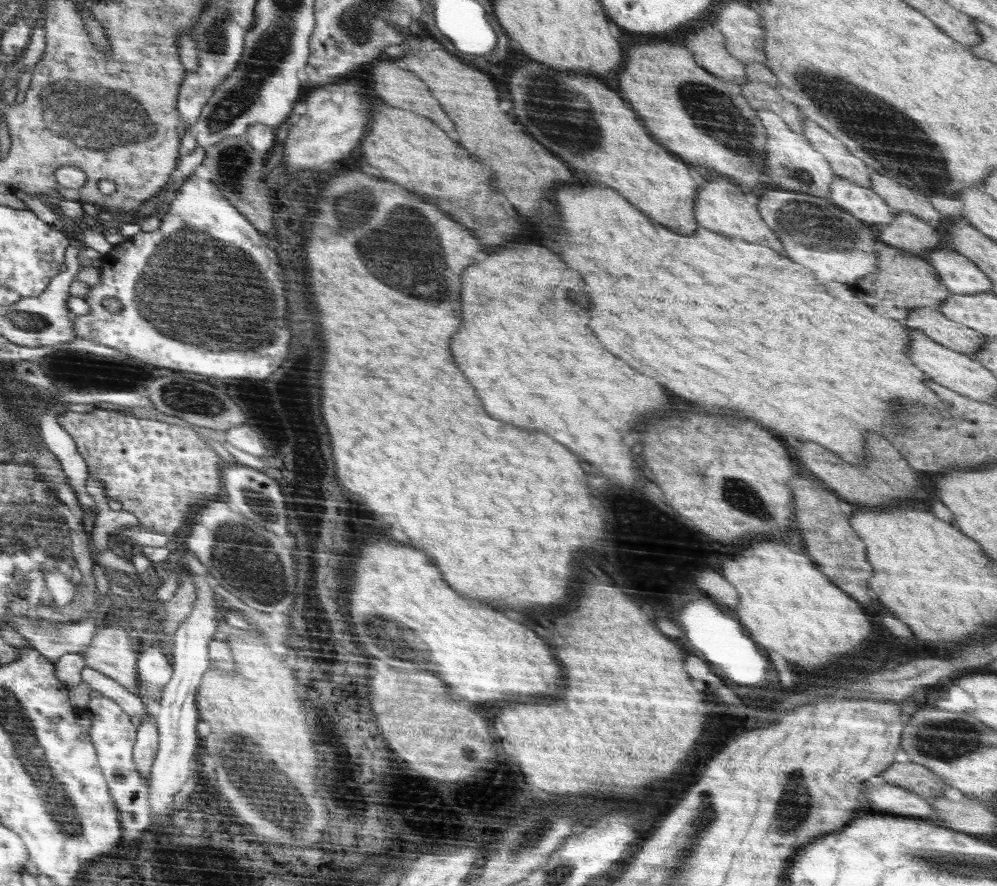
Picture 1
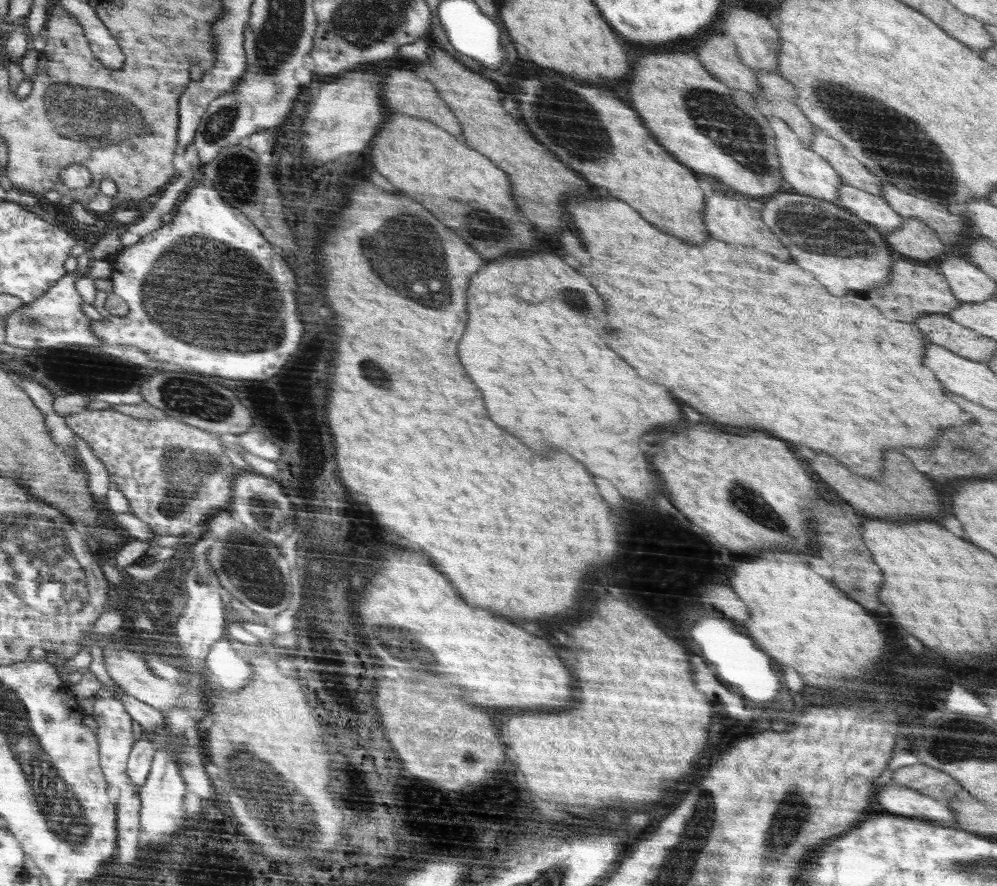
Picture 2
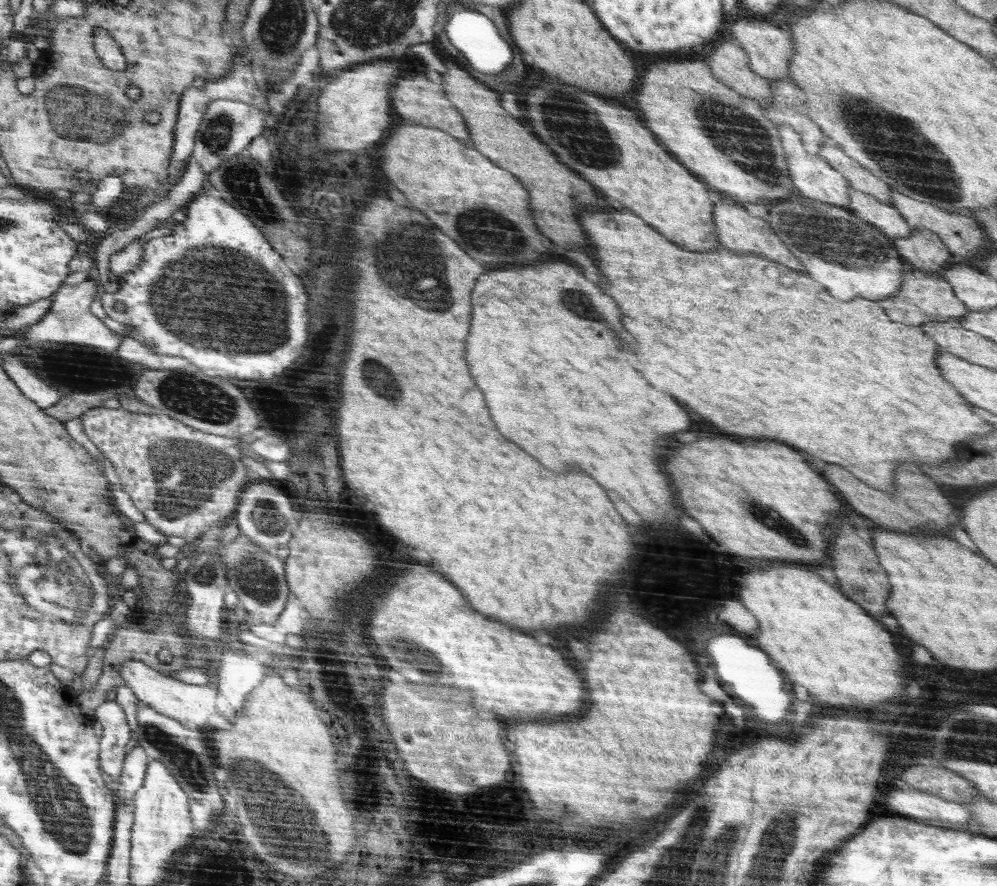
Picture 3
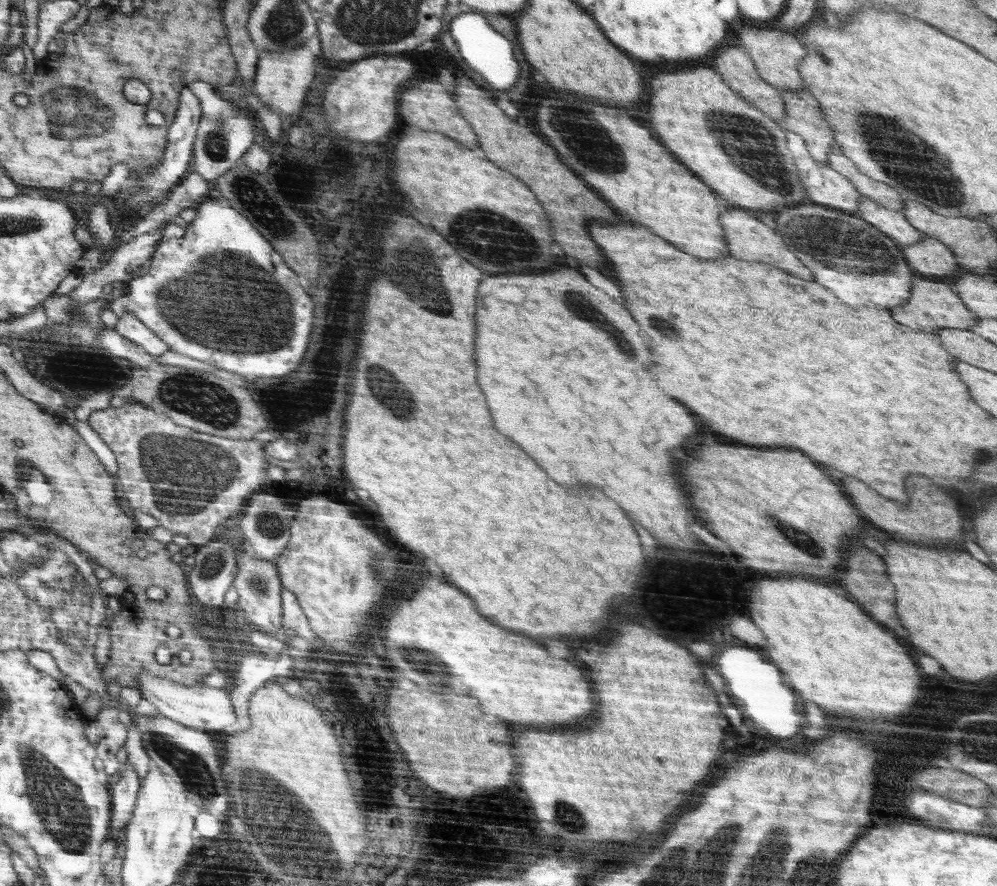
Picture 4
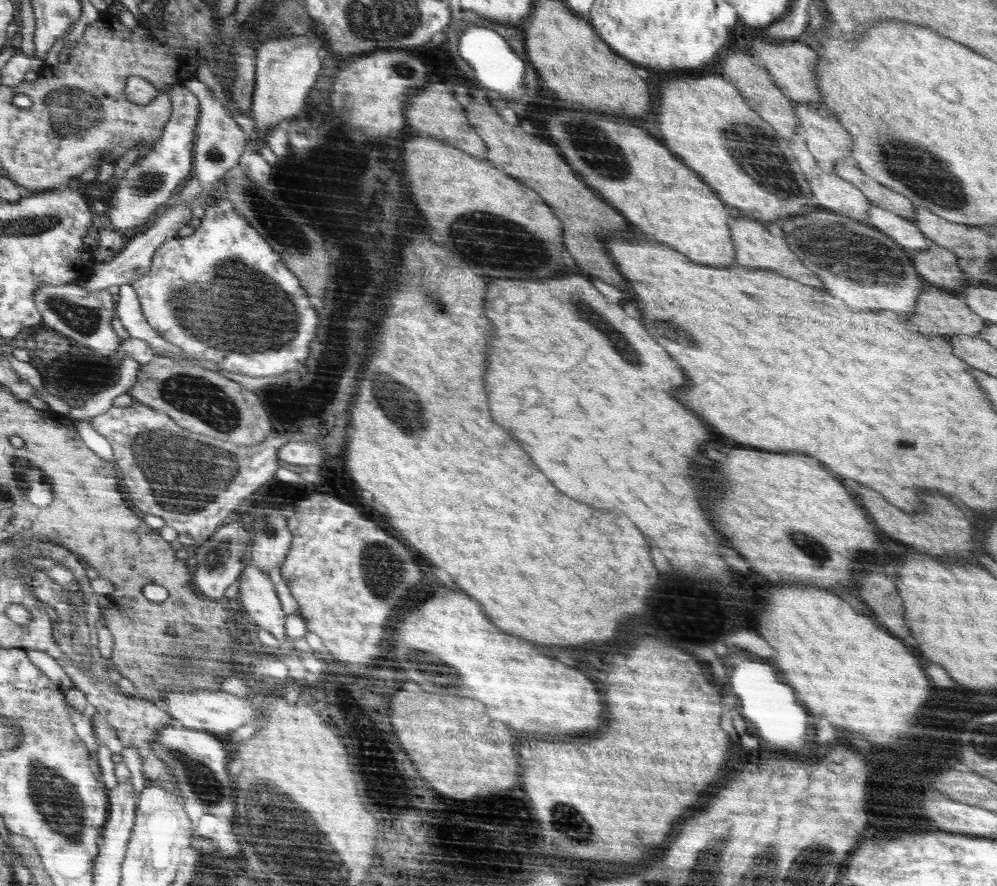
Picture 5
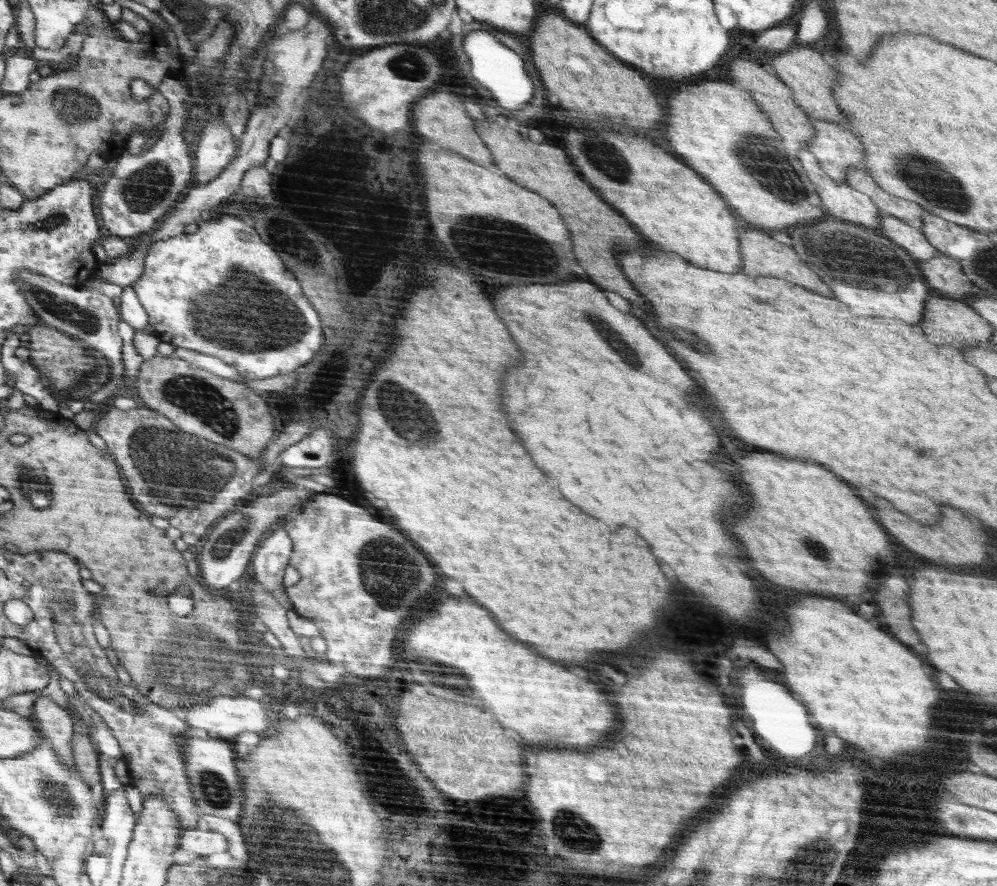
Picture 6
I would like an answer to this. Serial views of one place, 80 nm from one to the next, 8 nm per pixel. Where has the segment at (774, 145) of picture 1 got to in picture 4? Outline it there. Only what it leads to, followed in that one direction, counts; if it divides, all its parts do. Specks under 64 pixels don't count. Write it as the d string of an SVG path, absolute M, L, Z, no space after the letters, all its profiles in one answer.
M785 131L785 139L787 149L792 153L798 176L800 176L800 184L804 186L806 194L812 198L814 203L832 207L839 211L850 213L857 216L858 203L860 202L861 194L856 190L853 184L842 176L837 170L834 170L830 165L823 165L816 162L808 152L805 140L796 133Z

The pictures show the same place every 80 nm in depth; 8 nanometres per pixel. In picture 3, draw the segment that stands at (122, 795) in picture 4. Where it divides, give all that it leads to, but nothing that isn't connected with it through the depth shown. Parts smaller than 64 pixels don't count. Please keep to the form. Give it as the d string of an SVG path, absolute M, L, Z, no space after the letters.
M140 742L131 745L123 760L119 784L114 786L119 806L133 800L135 792L143 785L149 761L148 755Z

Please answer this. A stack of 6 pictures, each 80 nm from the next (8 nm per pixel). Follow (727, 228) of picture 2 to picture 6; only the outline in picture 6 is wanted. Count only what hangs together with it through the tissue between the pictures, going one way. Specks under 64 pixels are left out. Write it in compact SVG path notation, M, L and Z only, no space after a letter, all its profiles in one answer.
M746 228L742 232L738 232L738 240L740 240L740 254L742 254L742 272L744 274L750 274L750 276L774 276L774 278L784 278L788 282L794 282L802 288L808 288L808 290L814 290L816 294L822 294L822 296L828 296L828 298L834 298L832 290L822 282L818 280L818 276L806 268L806 264L802 260L798 260L796 252L784 244L772 239L768 232L762 232L758 228Z

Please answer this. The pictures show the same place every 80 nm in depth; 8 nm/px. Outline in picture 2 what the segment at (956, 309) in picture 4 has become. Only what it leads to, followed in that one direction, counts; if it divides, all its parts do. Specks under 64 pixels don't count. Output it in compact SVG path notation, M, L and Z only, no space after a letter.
M898 255L890 265L887 283L877 289L870 289L870 292L862 292L862 296L889 319L909 323L930 313L946 315L951 310L957 309L961 303L952 294L946 277L938 271L937 267L916 263L914 260Z

